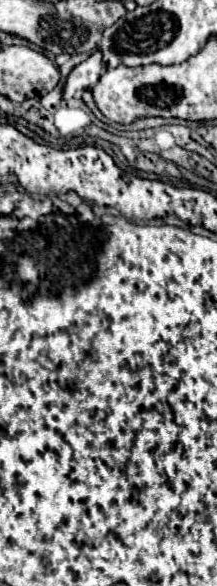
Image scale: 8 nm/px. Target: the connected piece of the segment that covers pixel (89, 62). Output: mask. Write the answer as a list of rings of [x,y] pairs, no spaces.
[[[94,50],[84,62],[80,62],[78,66],[74,66],[70,70],[70,74],[68,74],[68,78],[66,78],[64,86],[62,86],[62,98],[68,100],[76,92],[92,88],[98,82],[102,72],[104,72],[104,68],[102,68],[102,54],[100,54],[100,50]]]

